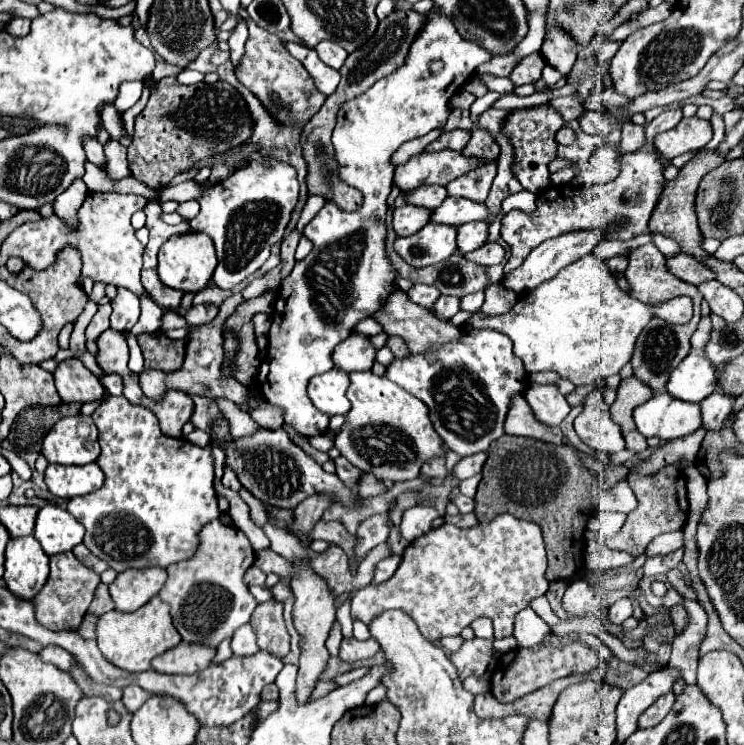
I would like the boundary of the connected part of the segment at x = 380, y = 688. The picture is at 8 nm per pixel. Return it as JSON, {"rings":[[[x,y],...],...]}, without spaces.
{"rings":[[[382,684],[378,685],[368,693],[365,699],[365,705],[377,705],[378,703],[386,699],[386,693],[386,687],[384,687],[384,685]]]}

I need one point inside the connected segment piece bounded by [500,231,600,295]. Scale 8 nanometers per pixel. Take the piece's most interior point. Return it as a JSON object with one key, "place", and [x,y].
{"place":[543,263]}

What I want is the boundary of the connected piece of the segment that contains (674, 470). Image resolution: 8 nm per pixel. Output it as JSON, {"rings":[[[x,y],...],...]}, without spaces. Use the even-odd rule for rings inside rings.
{"rings":[[[670,465],[670,467],[662,467],[660,471],[656,471],[654,475],[642,475],[642,473],[628,473],[626,477],[630,489],[634,491],[636,499],[638,499],[638,507],[626,515],[626,521],[622,525],[622,529],[606,539],[606,547],[610,549],[618,549],[618,551],[626,551],[634,557],[642,555],[648,547],[648,543],[662,533],[670,533],[670,531],[680,531],[686,523],[688,517],[688,497],[686,497],[686,481],[684,475],[680,473],[678,467]],[[640,541],[640,553],[636,551],[636,543]]]}

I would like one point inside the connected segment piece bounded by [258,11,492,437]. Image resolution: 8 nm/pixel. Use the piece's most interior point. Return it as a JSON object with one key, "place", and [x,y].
{"place":[348,274]}

